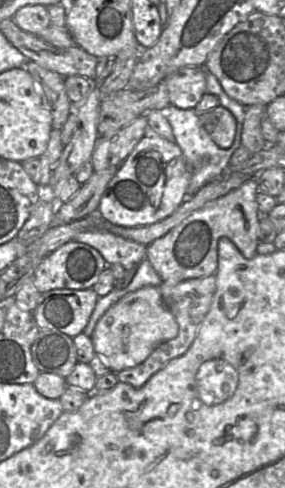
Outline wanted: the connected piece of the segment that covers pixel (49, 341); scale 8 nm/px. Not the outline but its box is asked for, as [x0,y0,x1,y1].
[31,330,78,379]

